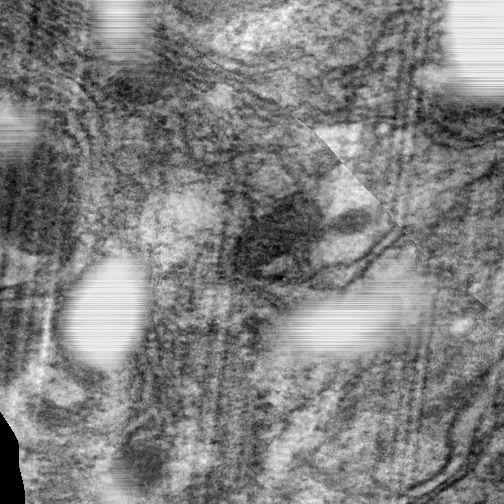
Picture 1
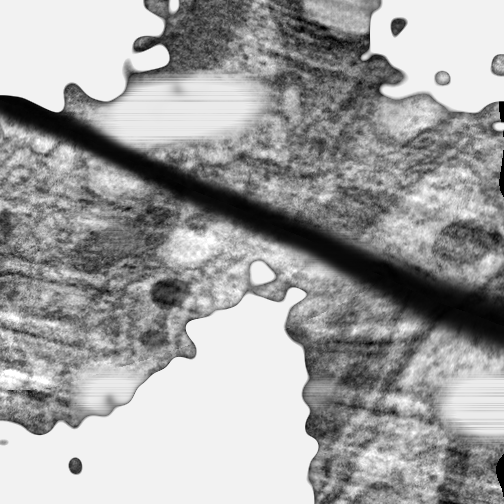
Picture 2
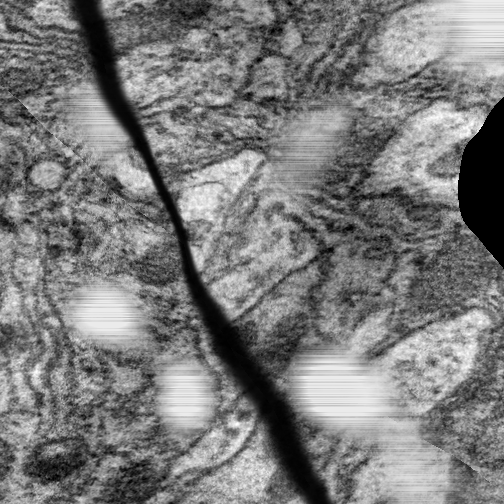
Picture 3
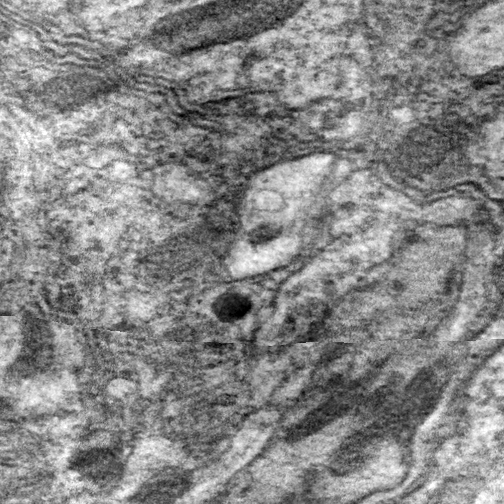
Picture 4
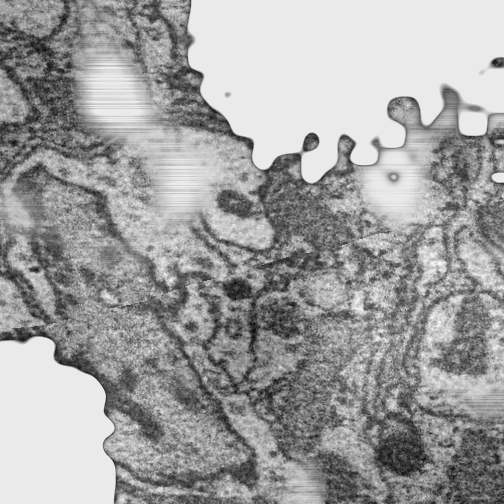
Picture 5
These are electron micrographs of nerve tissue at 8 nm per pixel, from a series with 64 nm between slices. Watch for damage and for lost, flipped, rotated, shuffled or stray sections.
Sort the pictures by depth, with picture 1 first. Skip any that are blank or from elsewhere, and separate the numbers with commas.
1, 5, 4, 2, 3

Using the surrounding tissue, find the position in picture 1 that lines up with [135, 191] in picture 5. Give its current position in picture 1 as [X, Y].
[401, 190]

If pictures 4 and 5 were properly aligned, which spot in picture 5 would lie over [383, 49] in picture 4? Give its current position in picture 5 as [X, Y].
[137, 19]

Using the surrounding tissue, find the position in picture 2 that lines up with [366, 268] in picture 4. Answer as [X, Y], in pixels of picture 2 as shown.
[307, 263]

